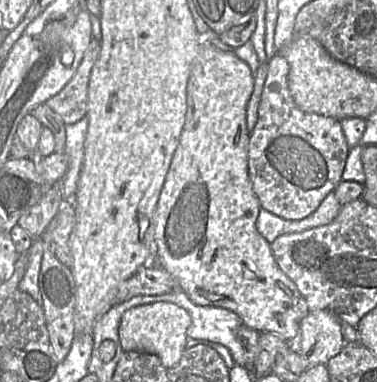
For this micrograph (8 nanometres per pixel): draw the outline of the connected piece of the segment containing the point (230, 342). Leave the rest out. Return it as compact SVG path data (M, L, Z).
M183 291L137 295L130 298L130 304L136 306L161 301L172 302L189 313L191 325L186 331L188 338L220 343L228 348L237 365L245 365L243 348L236 338L237 329L242 321L235 312L223 307L195 304Z

